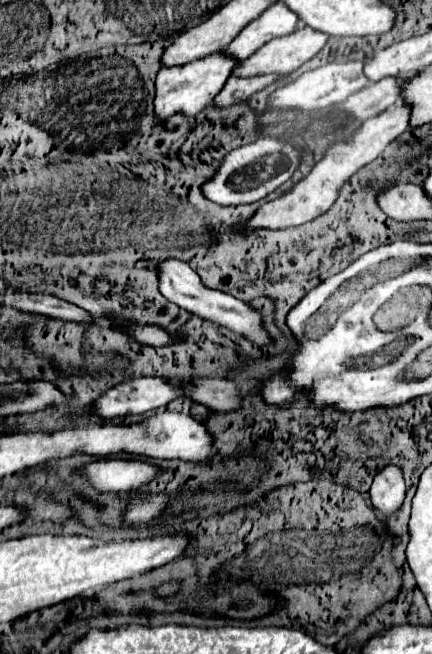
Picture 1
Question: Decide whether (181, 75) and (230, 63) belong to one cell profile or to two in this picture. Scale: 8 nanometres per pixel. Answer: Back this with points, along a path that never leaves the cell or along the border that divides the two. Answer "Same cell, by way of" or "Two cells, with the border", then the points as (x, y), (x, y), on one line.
Same cell, by way of (205, 67)

